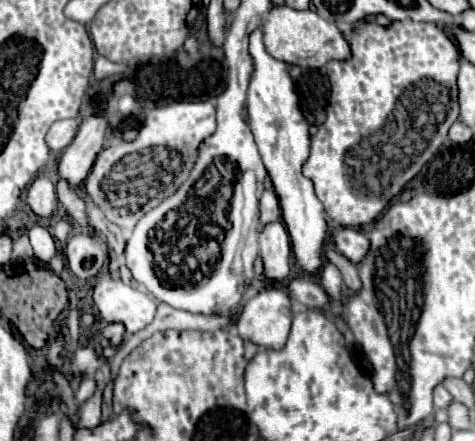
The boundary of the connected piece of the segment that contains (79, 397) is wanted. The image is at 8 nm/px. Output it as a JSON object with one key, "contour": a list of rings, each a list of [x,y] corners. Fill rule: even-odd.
{"contour":[[[88,377],[88,379],[84,379],[82,383],[80,383],[80,387],[78,387],[78,391],[76,391],[76,401],[78,403],[84,403],[86,399],[90,399],[92,397],[92,393],[94,393],[94,389],[96,389],[96,383],[94,383],[94,379],[92,377]]]}

